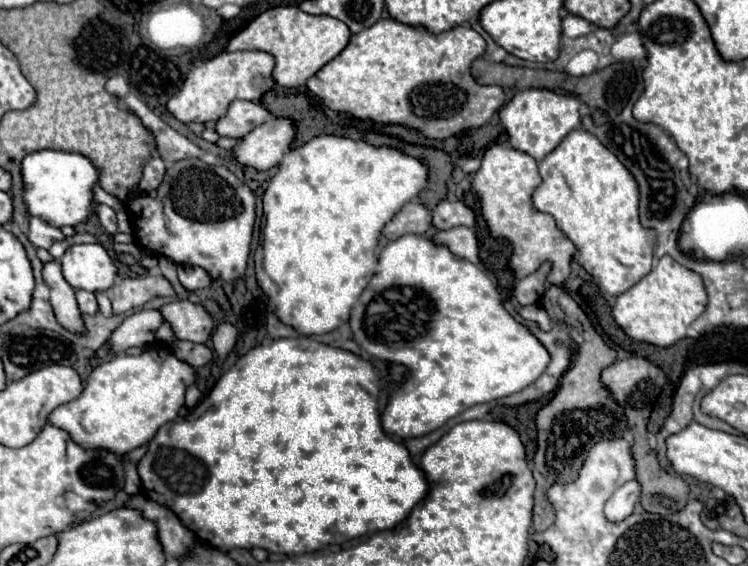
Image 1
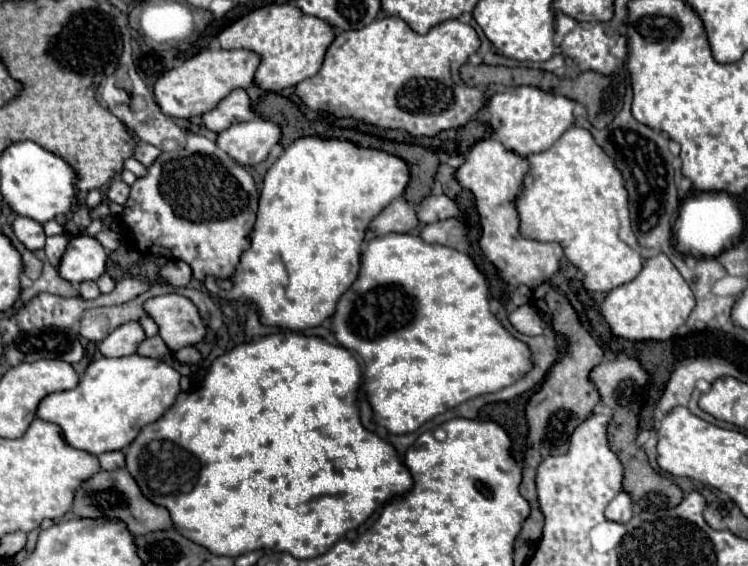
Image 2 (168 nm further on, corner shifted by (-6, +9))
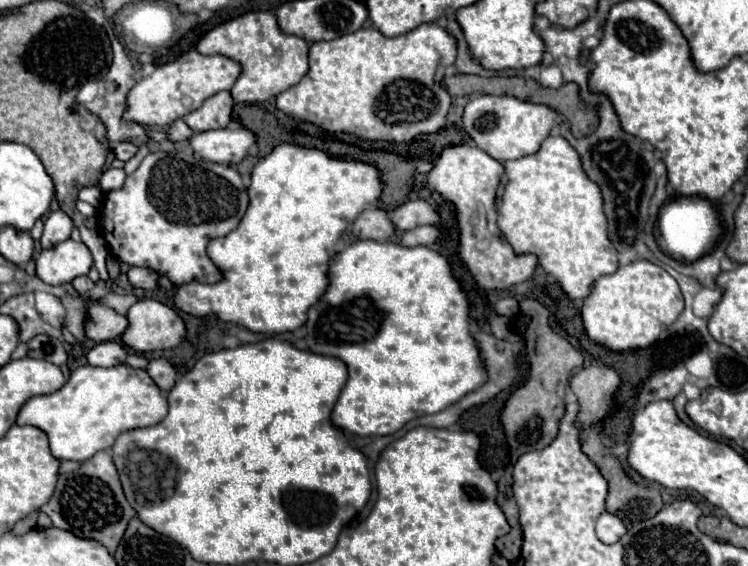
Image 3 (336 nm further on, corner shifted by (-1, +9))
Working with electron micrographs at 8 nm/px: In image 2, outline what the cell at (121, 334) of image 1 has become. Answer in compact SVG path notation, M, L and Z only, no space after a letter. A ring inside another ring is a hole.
M127 321L115 327L99 345L105 357L123 357L137 351L139 343L145 339L145 331L139 321Z

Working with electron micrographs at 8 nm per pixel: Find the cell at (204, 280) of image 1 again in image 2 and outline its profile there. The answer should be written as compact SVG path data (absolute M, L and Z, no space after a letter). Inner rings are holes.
M179 259L167 261L159 273L161 273L161 277L165 277L169 283L173 283L177 287L185 287L193 279L193 269L185 261L179 261Z

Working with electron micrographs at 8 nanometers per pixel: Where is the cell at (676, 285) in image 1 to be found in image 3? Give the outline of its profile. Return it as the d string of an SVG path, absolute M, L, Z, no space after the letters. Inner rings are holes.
M632 261L612 275L594 281L590 295L584 299L580 317L586 335L612 351L642 349L658 341L660 333L670 327L684 309L684 299L674 277L650 261Z

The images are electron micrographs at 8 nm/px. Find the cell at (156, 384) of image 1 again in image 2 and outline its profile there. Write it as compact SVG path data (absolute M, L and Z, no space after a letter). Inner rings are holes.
M103 357L93 361L79 385L71 391L47 395L37 409L37 417L57 423L71 447L101 455L121 451L141 433L141 427L157 421L177 399L181 375L165 361L141 357Z

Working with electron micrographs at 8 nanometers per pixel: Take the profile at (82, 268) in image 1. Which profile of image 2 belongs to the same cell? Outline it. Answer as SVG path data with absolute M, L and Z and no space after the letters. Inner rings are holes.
M89 235L71 237L59 263L59 275L71 283L97 281L107 271L109 255L105 247Z

